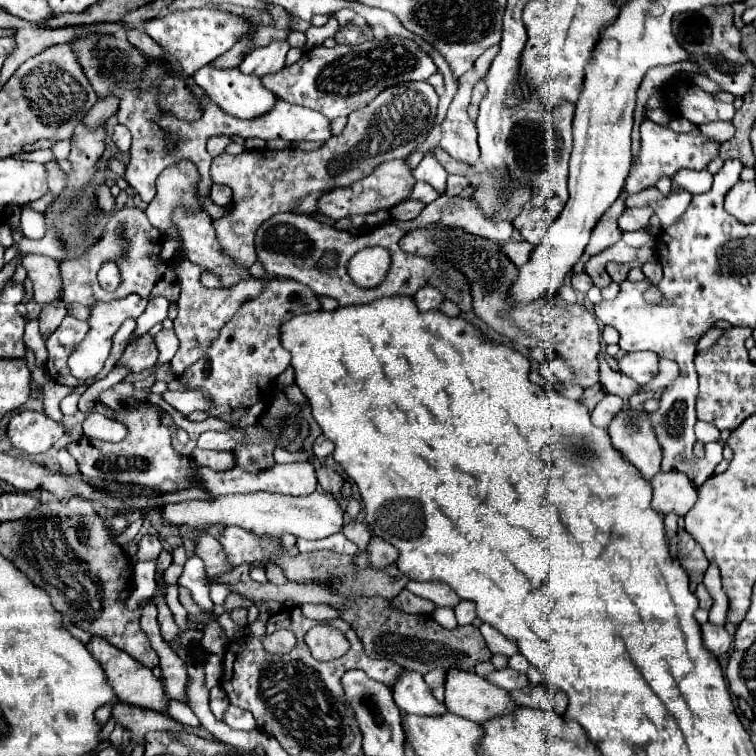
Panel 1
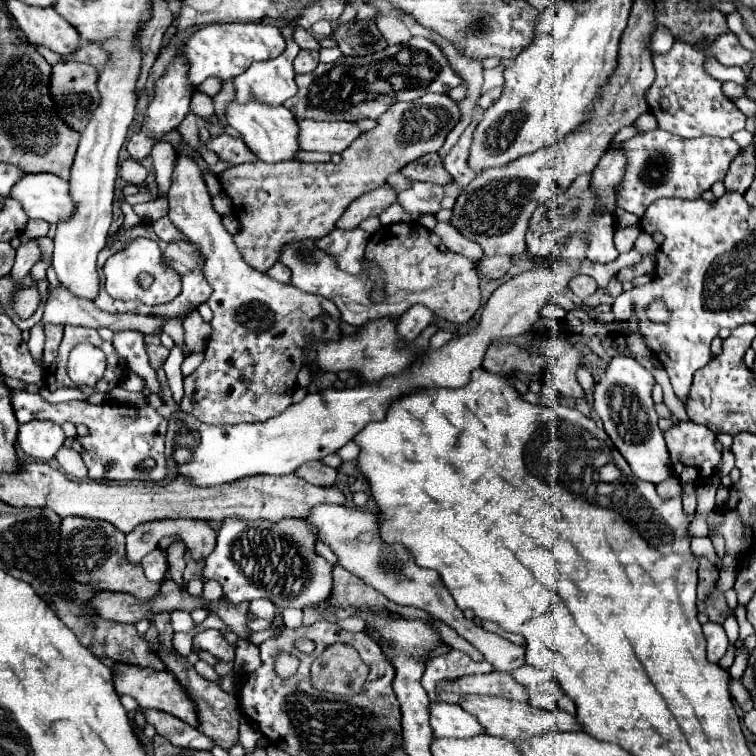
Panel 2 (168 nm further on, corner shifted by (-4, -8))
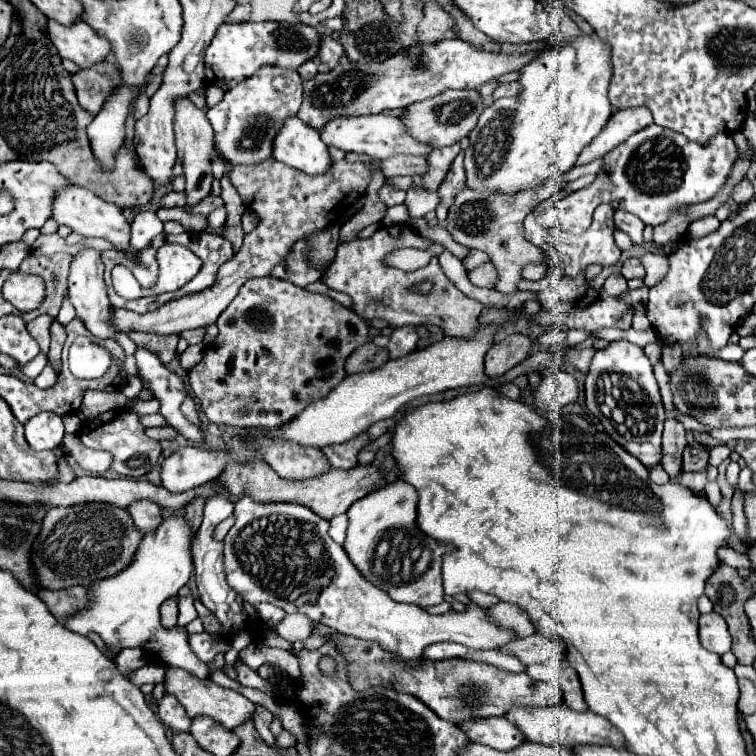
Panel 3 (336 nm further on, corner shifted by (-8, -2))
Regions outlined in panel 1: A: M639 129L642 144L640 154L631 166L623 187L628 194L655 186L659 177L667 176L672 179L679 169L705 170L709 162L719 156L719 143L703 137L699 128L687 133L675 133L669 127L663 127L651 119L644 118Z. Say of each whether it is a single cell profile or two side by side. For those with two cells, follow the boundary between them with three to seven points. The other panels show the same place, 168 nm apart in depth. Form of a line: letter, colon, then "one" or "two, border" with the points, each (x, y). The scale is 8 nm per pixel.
A: one

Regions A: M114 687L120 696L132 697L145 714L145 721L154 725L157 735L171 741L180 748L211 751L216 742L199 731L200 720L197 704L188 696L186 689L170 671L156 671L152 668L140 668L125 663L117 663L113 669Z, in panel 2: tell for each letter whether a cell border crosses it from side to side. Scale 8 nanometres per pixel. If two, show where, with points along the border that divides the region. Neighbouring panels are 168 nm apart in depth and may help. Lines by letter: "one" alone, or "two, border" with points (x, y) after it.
A: two, border (143, 710), (146, 708), (164, 710), (196, 727)

